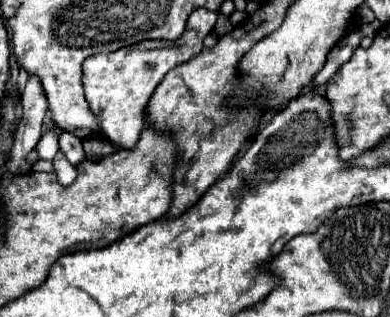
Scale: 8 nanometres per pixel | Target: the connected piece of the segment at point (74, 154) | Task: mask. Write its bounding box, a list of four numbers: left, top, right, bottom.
[59,133,83,165]

